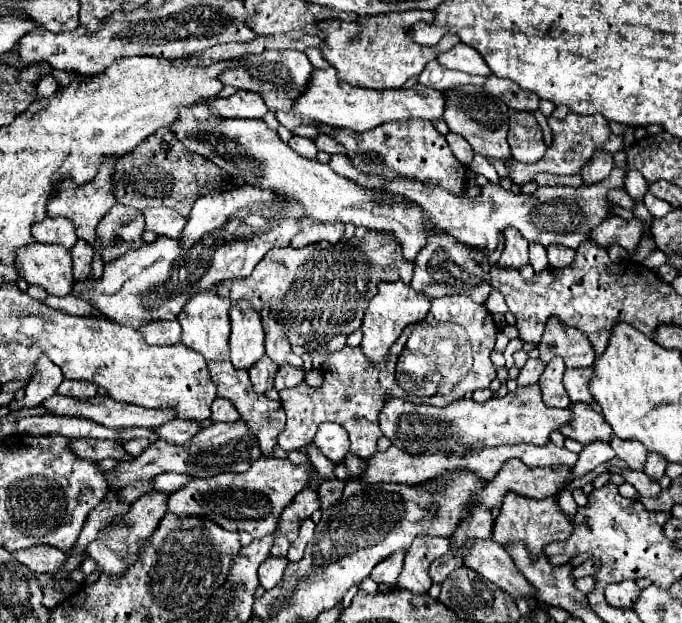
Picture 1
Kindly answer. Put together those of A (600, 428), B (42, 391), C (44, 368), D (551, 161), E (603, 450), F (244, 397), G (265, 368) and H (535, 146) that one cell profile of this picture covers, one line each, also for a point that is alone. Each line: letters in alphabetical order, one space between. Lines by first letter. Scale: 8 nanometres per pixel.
A
B C
D
E
F
G
H

